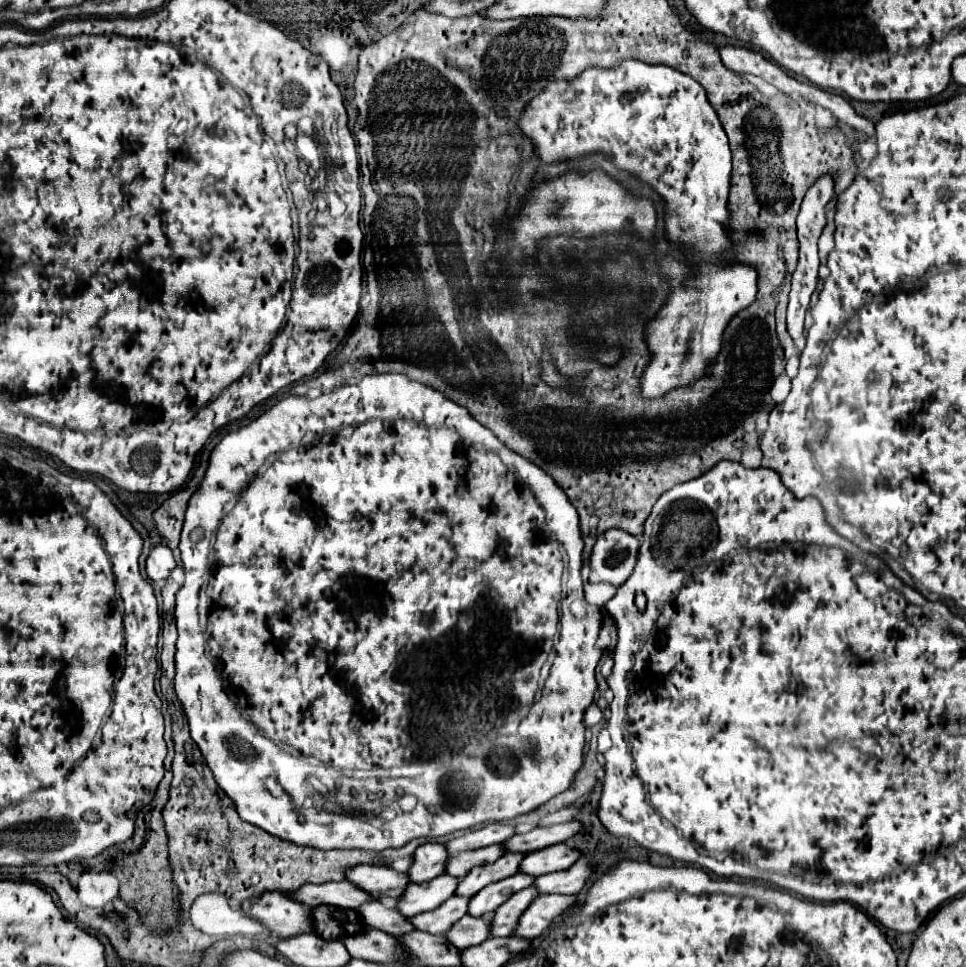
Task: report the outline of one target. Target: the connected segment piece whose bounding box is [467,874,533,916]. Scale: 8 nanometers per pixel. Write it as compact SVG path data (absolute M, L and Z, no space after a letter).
M515 874L511 878L505 878L501 882L489 884L485 886L485 890L477 892L471 900L469 900L469 908L467 914L471 916L483 916L487 912L497 910L497 906L501 906L511 894L515 894L517 890L523 890L527 886L533 884L533 878L529 878L527 874Z

